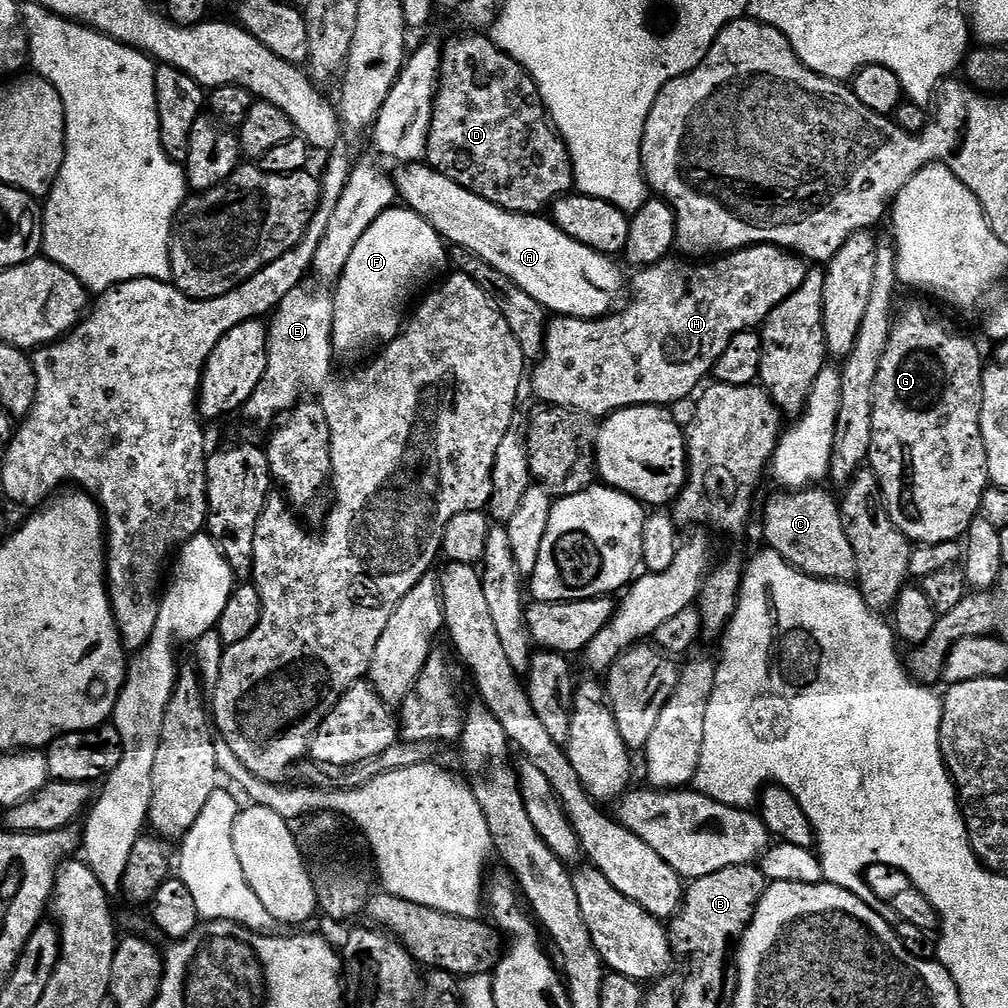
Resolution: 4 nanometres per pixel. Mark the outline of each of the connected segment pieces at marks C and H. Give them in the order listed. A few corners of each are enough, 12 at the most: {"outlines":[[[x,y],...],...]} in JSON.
{"outlines":[[[780,490],[764,540],[819,580],[857,579],[837,497]],[[754,244],[549,319],[535,399],[672,406],[808,273]]]}

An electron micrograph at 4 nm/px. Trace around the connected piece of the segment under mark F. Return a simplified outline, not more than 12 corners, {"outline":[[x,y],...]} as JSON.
{"outline":[[388,208],[335,281],[335,355],[399,336],[450,268],[434,226]]}

